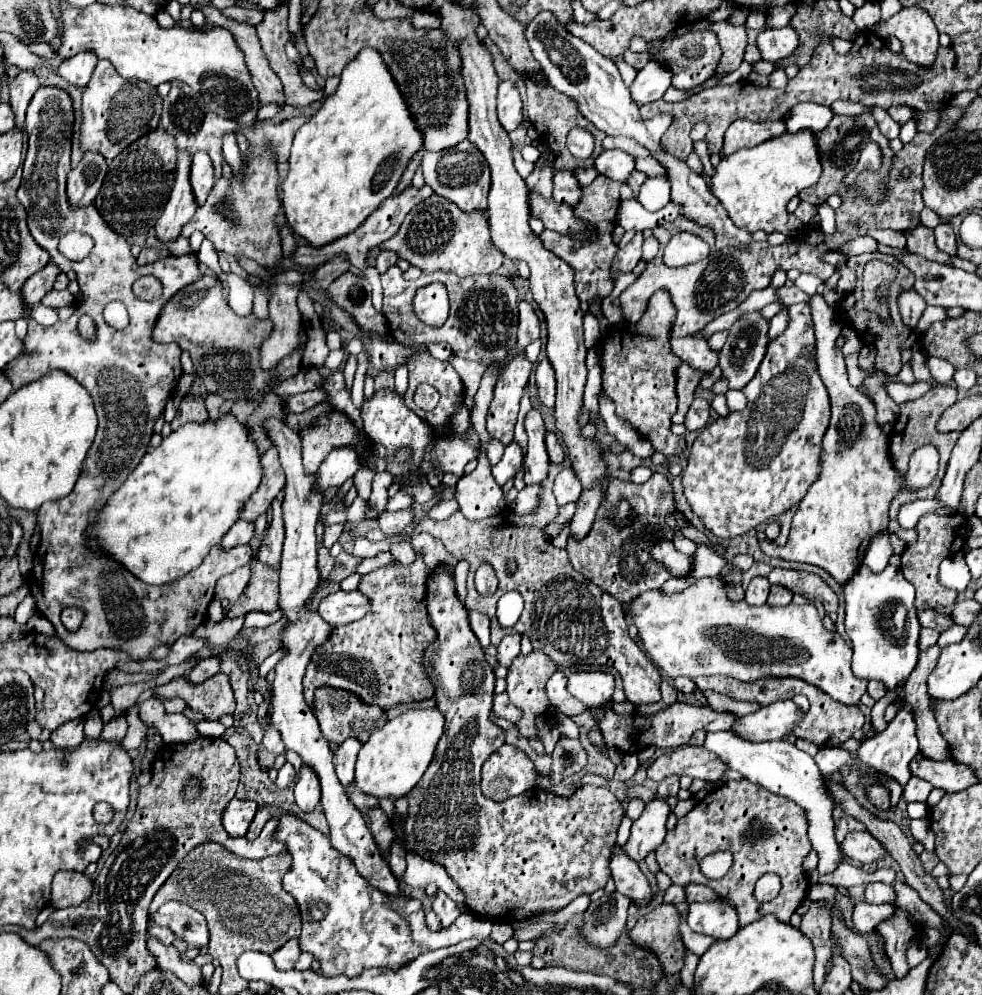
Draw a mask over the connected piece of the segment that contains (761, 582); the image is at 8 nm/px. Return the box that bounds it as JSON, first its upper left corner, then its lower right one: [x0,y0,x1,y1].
[745,577,769,607]

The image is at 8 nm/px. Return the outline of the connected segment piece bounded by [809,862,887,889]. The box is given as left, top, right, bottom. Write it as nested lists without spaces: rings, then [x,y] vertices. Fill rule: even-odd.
[[[841,862],[838,868],[831,874],[819,875],[817,870],[809,871],[811,884],[831,884],[836,887],[857,887],[857,885],[869,885],[871,882],[886,881],[887,873],[878,869],[874,873],[865,873],[863,869],[855,865]]]

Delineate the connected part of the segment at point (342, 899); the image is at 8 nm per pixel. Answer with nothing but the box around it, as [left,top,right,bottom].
[273,811,491,977]

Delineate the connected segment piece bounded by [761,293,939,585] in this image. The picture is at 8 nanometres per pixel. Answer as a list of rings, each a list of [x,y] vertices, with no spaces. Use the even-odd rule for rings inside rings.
[[[817,293],[811,297],[809,305],[813,309],[815,323],[819,375],[831,397],[831,421],[821,447],[821,473],[793,515],[787,545],[779,547],[765,541],[761,543],[761,549],[769,557],[817,565],[829,571],[835,581],[845,585],[861,567],[861,559],[873,537],[887,531],[889,505],[901,493],[903,485],[909,491],[919,491],[933,483],[939,467],[939,451],[935,445],[923,445],[915,449],[905,473],[891,465],[887,453],[887,433],[875,421],[873,401],[859,393],[847,379],[843,353],[835,345],[835,339],[841,333],[841,321],[837,319],[835,307],[827,305]]]

